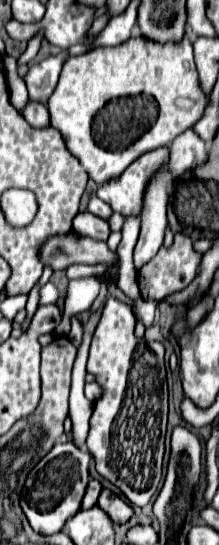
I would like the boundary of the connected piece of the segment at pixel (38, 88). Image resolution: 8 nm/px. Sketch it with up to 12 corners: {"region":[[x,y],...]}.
{"region":[[69,50],[29,68],[23,80],[43,104],[55,90]]}

